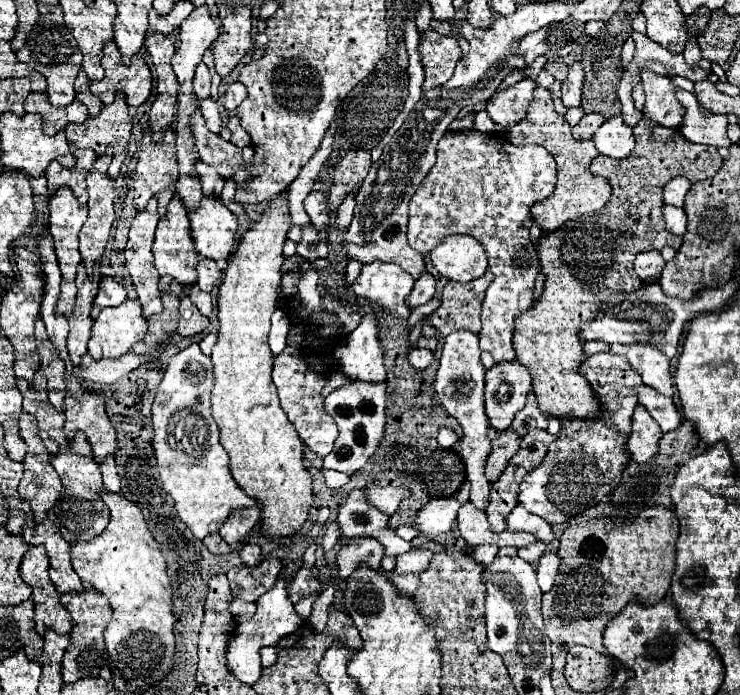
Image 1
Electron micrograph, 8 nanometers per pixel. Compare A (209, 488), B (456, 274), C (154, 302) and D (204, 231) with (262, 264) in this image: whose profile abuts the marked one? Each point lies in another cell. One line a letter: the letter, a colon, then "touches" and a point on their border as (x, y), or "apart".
A: touches (219, 437)
B: apart
C: apart
D: touches (232, 251)

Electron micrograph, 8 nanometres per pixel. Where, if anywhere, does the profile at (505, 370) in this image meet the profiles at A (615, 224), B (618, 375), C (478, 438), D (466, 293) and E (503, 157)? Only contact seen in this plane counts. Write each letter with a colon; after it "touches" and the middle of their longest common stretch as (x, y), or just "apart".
A: touches (528, 370)
B: apart
C: touches (484, 398)
D: apart
E: touches (505, 361)

